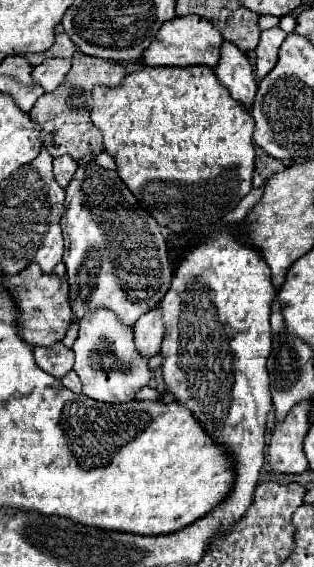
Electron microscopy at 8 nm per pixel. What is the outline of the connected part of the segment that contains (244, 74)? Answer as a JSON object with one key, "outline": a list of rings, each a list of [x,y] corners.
{"outline":[[[224,40],[220,46],[220,60],[214,68],[216,78],[222,86],[226,86],[232,98],[240,100],[248,108],[252,106],[252,98],[256,94],[256,82],[252,76],[252,64],[246,54],[230,40]]]}

